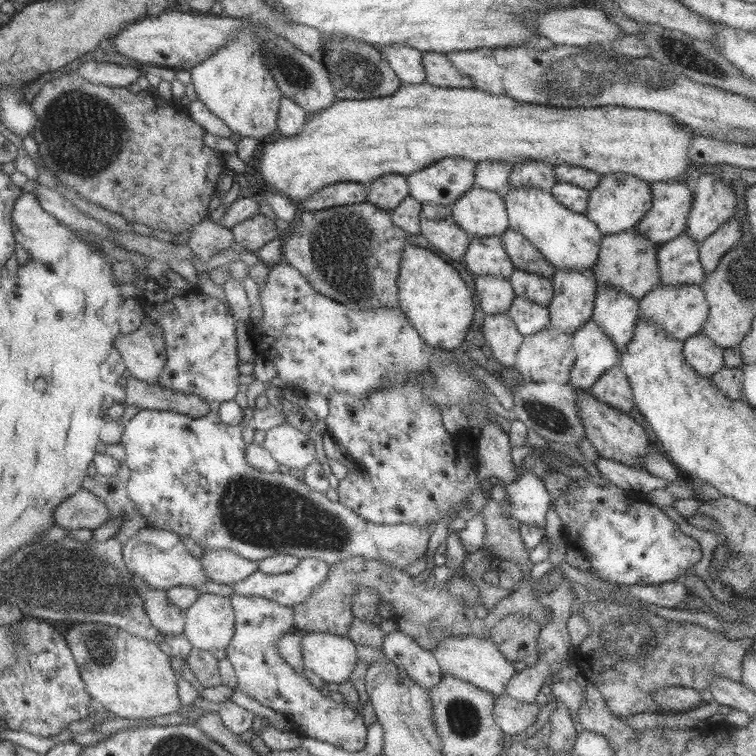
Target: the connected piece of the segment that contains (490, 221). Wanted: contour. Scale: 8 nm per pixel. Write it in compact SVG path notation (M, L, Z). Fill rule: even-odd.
M477 186L451 208L454 223L469 236L501 236L509 228L505 201L496 192Z

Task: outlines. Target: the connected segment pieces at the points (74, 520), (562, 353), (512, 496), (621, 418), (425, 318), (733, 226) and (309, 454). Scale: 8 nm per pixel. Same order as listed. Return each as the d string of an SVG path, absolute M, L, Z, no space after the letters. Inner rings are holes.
M82 488L54 508L54 524L66 529L94 530L111 520L108 505L94 493Z
M551 326L523 338L516 353L516 364L513 366L523 379L549 383L556 381L563 385L570 382L570 373L576 360L576 351L572 348L572 336L569 333L556 331Z
M524 472L518 480L508 484L506 496L510 500L510 516L521 523L545 528L548 509L554 499L540 476Z
M580 388L571 389L578 405L578 417L584 423L586 438L590 439L599 456L636 469L642 468L642 458L648 456L648 444L652 443L646 430L626 412L612 408L606 402L594 398L590 392Z
M408 244L401 252L398 277L400 309L430 346L445 351L459 350L474 319L476 306L466 282L442 255Z
M732 216L699 246L700 263L707 274L714 272L720 260L734 247L742 237L742 224Z
M288 422L267 430L262 445L276 462L290 467L291 470L303 471L318 458L318 452L309 435L292 427Z

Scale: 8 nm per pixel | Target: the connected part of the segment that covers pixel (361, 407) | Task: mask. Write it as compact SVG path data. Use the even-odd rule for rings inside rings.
M404 382L402 386L394 386L388 392L388 404L370 403L370 396L374 392L382 391L382 388L374 388L366 396L350 396L346 392L336 392L328 396L329 413L326 418L327 431L332 433L336 441L348 450L354 457L358 468L363 471L362 475L356 472L348 472L348 475L340 480L338 486L339 501L354 511L364 520L374 524L394 525L408 523L418 527L430 526L431 530L440 519L451 515L452 521L448 524L450 537L454 531L464 545L465 552L476 552L486 545L486 522L484 522L484 510L482 507L488 505L491 496L487 496L478 476L480 461L476 458L475 452L478 441L468 434L468 430L458 434L449 433L442 424L441 409L434 408L426 396L424 390L417 383ZM463 501L467 501L466 507L460 507L456 514L451 513L457 509Z

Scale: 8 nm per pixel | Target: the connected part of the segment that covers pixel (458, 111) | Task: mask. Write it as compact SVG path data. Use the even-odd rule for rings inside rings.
M403 84L398 88L394 94L390 96L380 96L373 99L364 100L340 100L337 99L334 104L330 104L328 108L316 112L316 114L310 114L306 116L305 128L302 128L296 136L290 138L282 137L277 141L270 141L263 148L263 154L260 157L260 170L262 171L265 186L273 188L275 192L287 196L292 202L303 205L303 201L317 190L325 188L330 184L336 184L340 182L354 182L370 185L373 180L376 180L380 176L385 174L396 173L408 176L413 172L418 172L432 163L442 160L443 158L450 156L462 156L466 160L472 160L474 163L479 163L484 160L502 160L502 162L510 162L515 165L518 163L526 162L528 160L534 160L534 162L550 163L554 167L559 164L570 164L574 166L582 166L588 168L588 170L598 172L600 175L606 175L613 172L623 172L624 174L630 174L632 176L638 176L640 180L646 181L646 183L654 182L666 182L676 181L678 176L684 174L687 171L689 164L692 164L690 156L688 156L688 149L690 149L690 143L694 139L692 132L686 132L678 120L670 114L662 114L656 111L647 111L639 108L626 108L626 107L576 107L576 108L558 108L547 107L546 105L521 103L515 101L506 95L493 95L489 92L472 88L446 88L442 86L432 86L432 84Z

